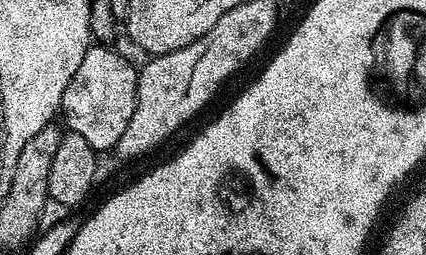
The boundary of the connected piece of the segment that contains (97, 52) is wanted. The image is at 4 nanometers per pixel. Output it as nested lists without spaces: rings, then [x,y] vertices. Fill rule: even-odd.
[[[92,46],[80,58],[80,66],[76,66],[76,74],[72,74],[72,82],[62,95],[62,106],[60,109],[61,119],[66,119],[65,127],[69,131],[80,134],[88,146],[94,148],[95,153],[102,154],[105,148],[117,149],[120,142],[120,134],[128,127],[128,122],[134,113],[136,98],[136,86],[138,85],[138,68],[130,65],[118,52],[113,52],[110,46]]]

